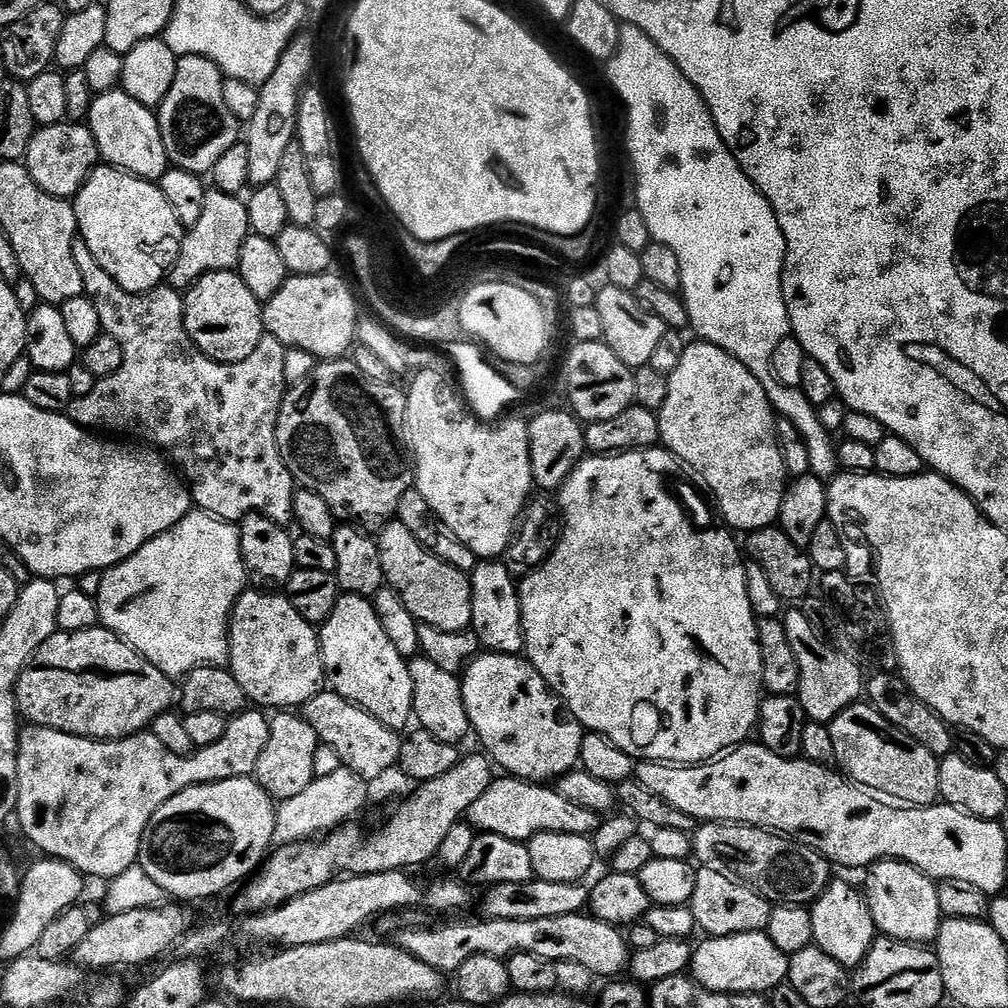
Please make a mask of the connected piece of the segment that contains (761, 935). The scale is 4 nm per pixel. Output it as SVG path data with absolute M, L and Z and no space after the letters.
M767 931L713 936L701 941L692 953L690 975L706 990L768 994L788 979L788 955L770 942Z

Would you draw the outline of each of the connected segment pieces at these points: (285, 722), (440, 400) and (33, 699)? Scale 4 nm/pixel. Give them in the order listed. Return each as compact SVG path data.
M296 710L277 711L269 719L268 725L270 726L270 738L266 738L266 750L262 750L262 758L258 758L254 779L257 784L262 786L262 790L266 790L266 794L272 796L273 801L283 802L302 794L302 790L306 790L306 786L310 786L310 782L316 779L314 774L314 750L318 750L321 742L318 734L314 734L314 726L310 726L310 722L306 722L303 715Z
M424 368L416 377L411 377L412 385L406 388L406 414L404 415L403 435L406 437L406 447L410 453L411 459L414 461L414 487L420 491L422 498L426 498L426 502L430 506L433 517L439 523L453 532L458 538L458 542L462 542L466 546L470 546L470 550L474 550L477 558L484 562L492 562L497 558L503 557L509 544L512 543L514 533L517 531L518 523L516 519L520 516L520 511L524 508L524 503L528 500L528 495L534 492L534 481L532 479L532 463L530 462L530 434L528 433L528 420L504 420L501 424L483 424L480 420L475 420L468 413L469 405L466 403L465 397L462 395L461 389L443 372L440 368Z
M97 626L90 630L57 630L37 650L16 687L16 708L28 724L53 728L91 740L121 740L151 729L154 718L169 711L177 699L173 677L162 674L145 656L138 654L110 629Z

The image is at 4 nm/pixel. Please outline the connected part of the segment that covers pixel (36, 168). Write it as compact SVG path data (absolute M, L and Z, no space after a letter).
M65 122L45 128L37 127L23 163L39 188L46 190L46 194L66 200L79 194L80 187L87 182L101 159L98 142L87 123Z

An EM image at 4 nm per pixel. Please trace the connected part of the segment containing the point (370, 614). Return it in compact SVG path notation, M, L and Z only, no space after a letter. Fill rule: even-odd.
M341 595L330 618L319 625L318 635L320 657L331 691L366 710L388 728L407 729L408 720L410 724L413 719L409 661L394 650L389 636L382 631L382 622L378 622L371 599L367 596Z

